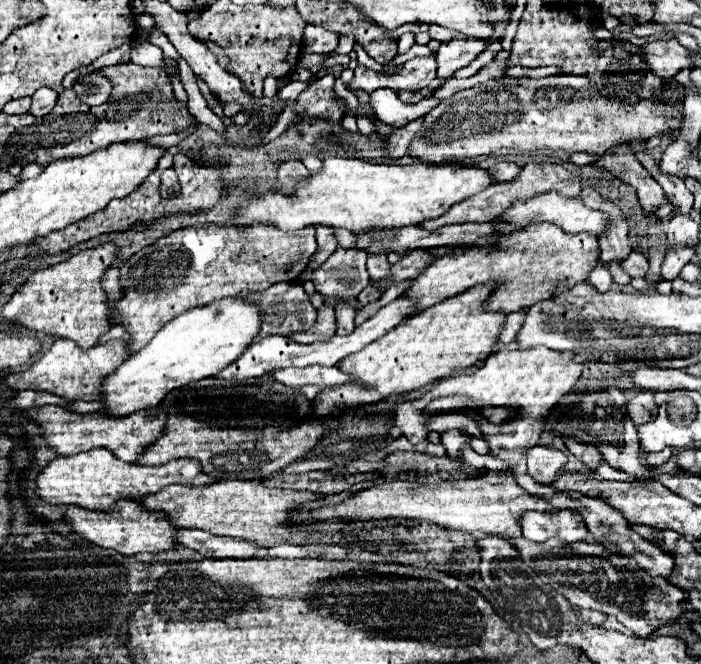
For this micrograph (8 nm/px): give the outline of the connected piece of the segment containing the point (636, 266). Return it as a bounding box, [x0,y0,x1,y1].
[622,250,648,278]

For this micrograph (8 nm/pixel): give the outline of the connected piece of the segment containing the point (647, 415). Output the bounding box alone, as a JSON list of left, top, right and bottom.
[628,402,656,426]

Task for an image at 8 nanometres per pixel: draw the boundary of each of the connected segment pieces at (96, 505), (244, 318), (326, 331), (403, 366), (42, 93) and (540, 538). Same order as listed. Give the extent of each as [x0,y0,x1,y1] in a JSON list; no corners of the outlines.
[[38,448,216,510],[102,296,262,416],[290,304,336,342],[314,284,506,418],[30,88,58,118],[520,510,588,544]]

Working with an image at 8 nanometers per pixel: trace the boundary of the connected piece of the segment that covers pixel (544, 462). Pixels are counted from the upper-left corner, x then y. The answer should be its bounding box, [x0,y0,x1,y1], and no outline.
[528,446,566,486]

